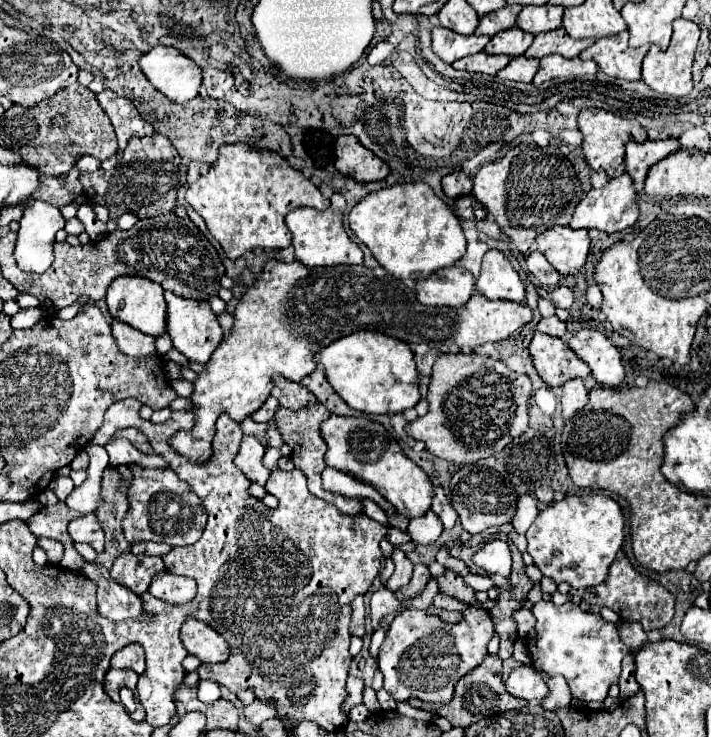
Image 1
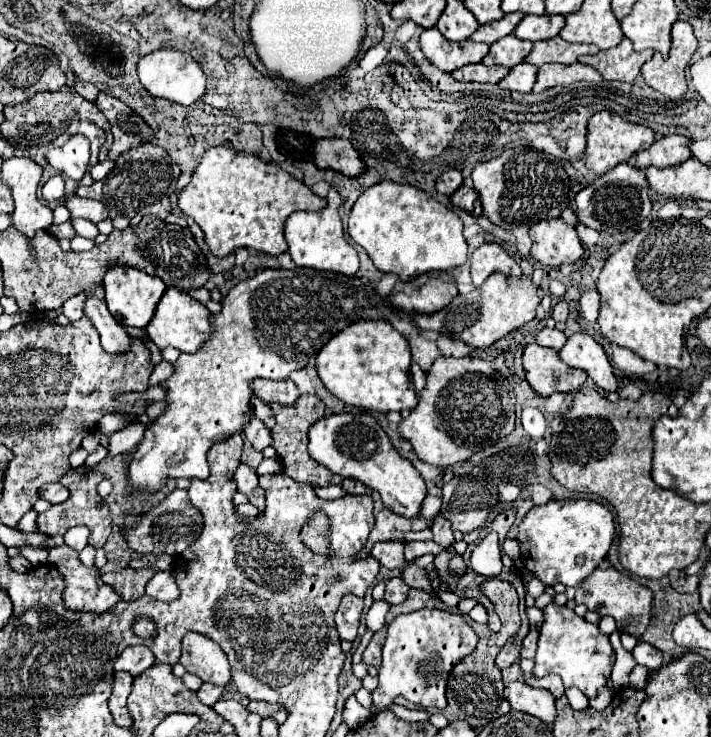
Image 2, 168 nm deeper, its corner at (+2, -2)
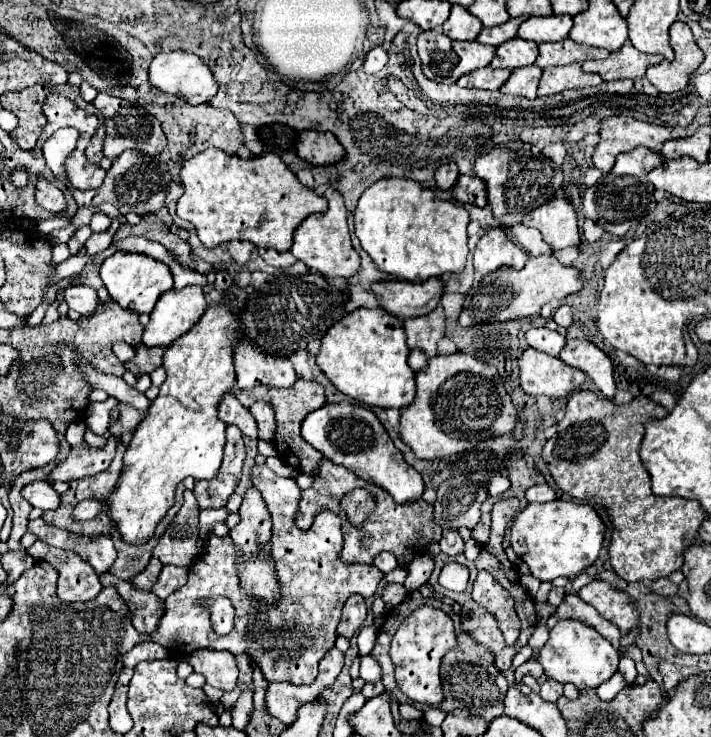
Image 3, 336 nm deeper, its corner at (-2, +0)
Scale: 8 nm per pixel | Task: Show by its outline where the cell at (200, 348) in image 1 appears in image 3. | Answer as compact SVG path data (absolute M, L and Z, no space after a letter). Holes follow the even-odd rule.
M192 285L180 291L166 291L150 313L150 321L142 333L142 343L148 347L172 345L200 321L206 307L202 287Z

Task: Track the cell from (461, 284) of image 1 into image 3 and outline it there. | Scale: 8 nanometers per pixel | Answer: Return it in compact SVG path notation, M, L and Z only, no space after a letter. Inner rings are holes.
M428 279L424 283L404 283L404 281L376 281L370 291L376 295L378 305L398 319L410 319L418 315L428 315L436 309L442 297L442 279Z

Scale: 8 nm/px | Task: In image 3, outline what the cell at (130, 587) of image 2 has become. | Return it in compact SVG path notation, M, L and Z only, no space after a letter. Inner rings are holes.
M104 573L100 577L102 585L114 585L120 593L120 597L126 601L130 615L132 615L132 625L136 625L136 631L140 633L152 633L158 627L160 617L164 615L164 601L160 601L154 593L150 591L140 591L128 581L116 579L110 573Z

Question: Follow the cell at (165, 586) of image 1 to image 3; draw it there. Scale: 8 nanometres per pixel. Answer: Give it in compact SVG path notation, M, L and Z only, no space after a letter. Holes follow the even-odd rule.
M164 565L160 575L158 575L158 581L156 581L152 593L158 599L166 599L170 593L174 593L176 589L180 589L186 583L186 577L188 577L188 569L186 567Z

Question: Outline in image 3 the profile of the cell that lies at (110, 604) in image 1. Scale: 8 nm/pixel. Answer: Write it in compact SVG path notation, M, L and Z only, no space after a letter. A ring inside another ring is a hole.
M36 541L28 547L34 561L46 561L58 571L58 597L62 601L90 601L100 593L96 571L76 553Z

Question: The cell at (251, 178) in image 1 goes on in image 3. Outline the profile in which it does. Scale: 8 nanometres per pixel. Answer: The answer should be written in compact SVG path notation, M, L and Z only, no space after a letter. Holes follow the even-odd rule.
M206 149L184 161L180 169L184 195L178 201L178 217L192 223L204 247L246 239L256 247L290 251L296 227L312 213L326 211L328 203L304 187L276 153L250 159L228 155L220 149Z

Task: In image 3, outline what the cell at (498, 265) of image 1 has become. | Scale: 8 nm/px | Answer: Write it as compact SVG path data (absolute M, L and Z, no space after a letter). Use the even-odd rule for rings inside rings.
M502 227L488 229L484 237L476 243L474 267L480 275L488 275L502 265L520 269L526 261L528 253L522 247L514 245Z

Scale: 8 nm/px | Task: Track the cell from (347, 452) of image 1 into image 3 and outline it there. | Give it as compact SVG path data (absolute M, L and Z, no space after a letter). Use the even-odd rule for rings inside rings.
M324 403L320 409L308 413L308 417L302 421L302 439L332 463L342 465L356 473L360 479L386 489L400 505L412 503L422 497L424 483L420 473L404 461L402 453L388 437L384 425L370 409L362 405Z

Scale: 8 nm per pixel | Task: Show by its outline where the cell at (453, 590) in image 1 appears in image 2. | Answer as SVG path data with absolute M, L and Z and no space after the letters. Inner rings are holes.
M410 563L410 565L404 569L402 579L404 579L410 587L418 587L418 589L424 589L424 591L428 591L428 593L432 593L432 595L438 595L438 591L432 587L432 581L430 581L428 571L422 569L422 567L418 567L416 563Z

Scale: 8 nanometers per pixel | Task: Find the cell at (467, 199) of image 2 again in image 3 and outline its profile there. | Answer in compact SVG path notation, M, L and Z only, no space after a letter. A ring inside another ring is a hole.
M460 175L456 185L452 187L452 197L460 203L472 203L478 207L486 205L486 185L480 177Z

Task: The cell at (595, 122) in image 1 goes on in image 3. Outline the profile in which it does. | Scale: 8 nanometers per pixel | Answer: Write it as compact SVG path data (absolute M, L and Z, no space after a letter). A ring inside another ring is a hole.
M626 115L604 119L600 135L602 135L602 141L598 143L592 161L602 173L608 173L612 169L620 153L632 151L638 145L646 145L650 149L660 151L662 145L668 139L672 139L672 133L668 127L650 125Z

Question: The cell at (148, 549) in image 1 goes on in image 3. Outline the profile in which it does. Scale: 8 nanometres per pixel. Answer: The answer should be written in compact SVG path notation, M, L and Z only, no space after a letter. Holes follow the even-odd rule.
M152 557L150 563L148 563L148 567L146 567L140 575L136 575L136 577L132 579L132 585L134 585L136 589L142 589L142 591L152 591L154 583L156 583L156 579L158 579L160 569L162 569L162 563L156 561L156 557Z

